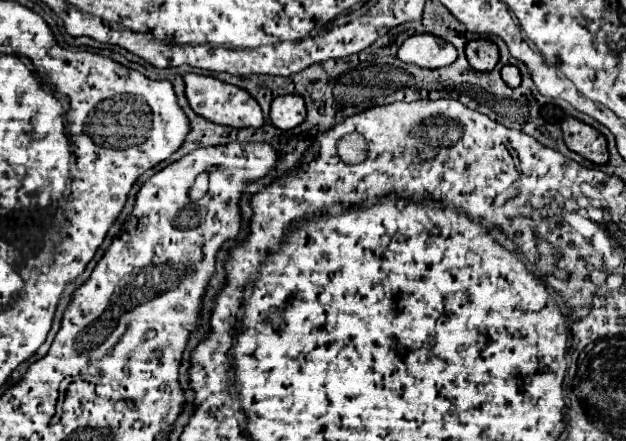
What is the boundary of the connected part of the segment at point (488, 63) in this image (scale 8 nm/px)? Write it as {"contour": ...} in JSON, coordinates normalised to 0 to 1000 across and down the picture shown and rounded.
{"contour":[[[751,91],[741,118],[757,159],[783,163],[796,145],[796,104],[783,91]]]}

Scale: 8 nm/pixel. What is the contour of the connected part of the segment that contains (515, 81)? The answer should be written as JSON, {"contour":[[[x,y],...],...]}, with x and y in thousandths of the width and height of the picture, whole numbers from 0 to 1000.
{"contour":[[[805,150],[802,154],[802,181],[818,200],[831,195],[831,159],[824,150]]]}

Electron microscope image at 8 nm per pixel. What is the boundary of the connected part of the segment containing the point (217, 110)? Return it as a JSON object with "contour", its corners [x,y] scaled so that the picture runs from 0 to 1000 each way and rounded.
{"contour":[[[294,168],[294,190],[297,190],[300,236],[316,263],[342,281],[355,281],[367,290],[415,290],[419,286],[422,263],[419,263],[415,240],[387,200],[361,190],[339,172],[319,172],[319,168]]]}

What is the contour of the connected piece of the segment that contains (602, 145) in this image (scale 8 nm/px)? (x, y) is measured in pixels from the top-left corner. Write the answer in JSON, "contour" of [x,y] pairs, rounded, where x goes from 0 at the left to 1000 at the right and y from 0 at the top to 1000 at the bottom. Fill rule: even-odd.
{"contour":[[[904,263],[898,272],[898,299],[904,331],[933,354],[936,363],[949,372],[968,372],[971,367],[971,336],[968,313],[946,286],[920,272],[917,263]]]}

